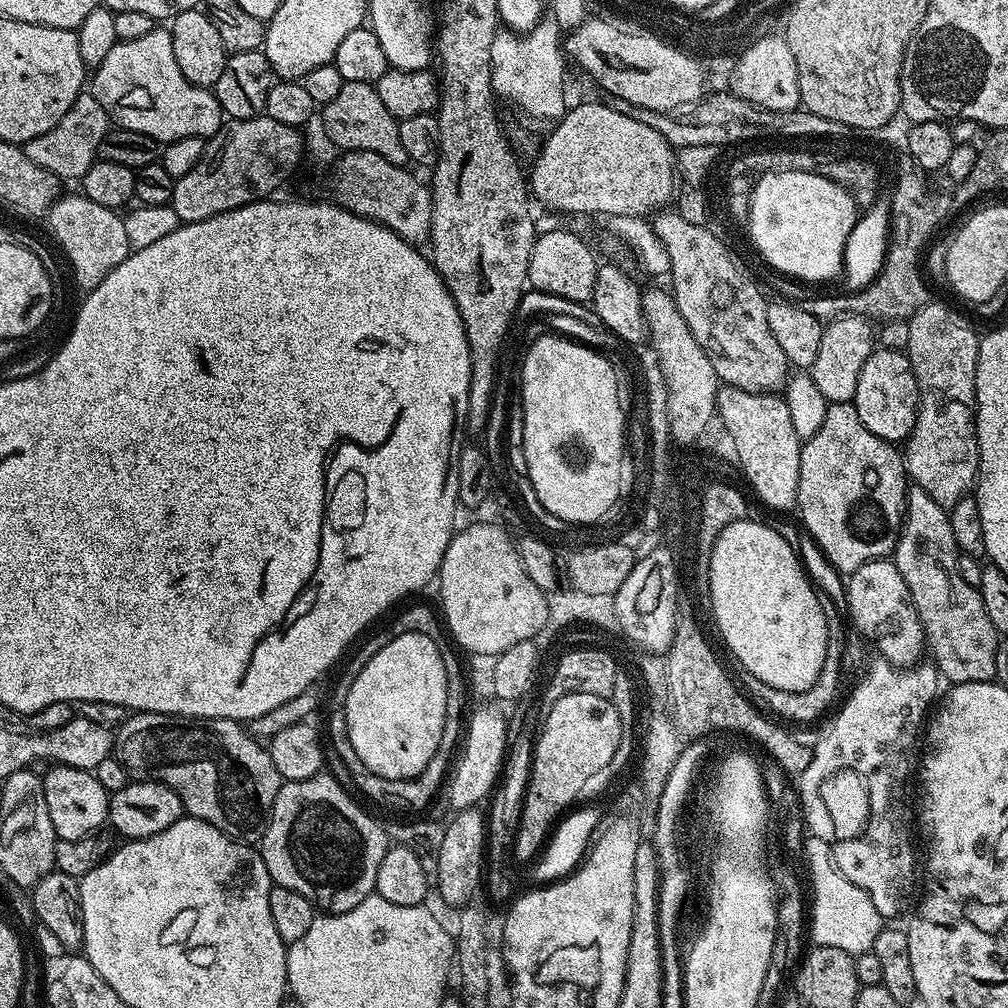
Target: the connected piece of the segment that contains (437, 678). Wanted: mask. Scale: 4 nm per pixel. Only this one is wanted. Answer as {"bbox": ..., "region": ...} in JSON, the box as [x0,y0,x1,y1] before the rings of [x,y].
{"bbox":[343,633,447,780],"region":[[[420,633],[394,638],[363,667],[343,702],[354,754],[382,778],[409,780],[420,776],[442,747],[447,674],[440,647],[437,641]]]}

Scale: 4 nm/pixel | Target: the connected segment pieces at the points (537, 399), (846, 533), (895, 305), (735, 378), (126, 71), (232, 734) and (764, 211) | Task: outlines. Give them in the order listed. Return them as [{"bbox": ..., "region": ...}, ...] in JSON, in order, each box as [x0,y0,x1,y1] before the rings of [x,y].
[{"bbox":[520,334,624,525],"region":[[[556,334],[546,335],[539,340],[533,340],[528,353],[524,356],[524,369],[520,372],[520,396],[524,399],[522,411],[524,413],[524,466],[526,475],[537,492],[538,500],[552,515],[567,516],[569,525],[575,520],[588,520],[590,514],[599,514],[604,507],[612,503],[612,496],[618,495],[618,490],[624,482],[624,467],[620,465],[621,436],[619,423],[622,408],[616,404],[614,394],[613,375],[608,373],[610,363],[602,360],[593,349],[588,346],[578,346],[574,339],[561,338]]]},{"bbox":[796,403,909,574],"region":[[[855,403],[829,404],[818,434],[803,441],[796,508],[814,544],[841,574],[895,553],[909,487],[901,449],[866,430]]]},{"bbox":[800,159,940,322],"region":[[[908,159],[899,164],[896,173],[896,189],[890,194],[891,235],[888,237],[884,265],[876,279],[860,291],[843,294],[844,296],[812,296],[809,300],[801,299],[800,308],[814,314],[814,318],[822,322],[831,322],[838,316],[862,316],[872,322],[907,321],[919,308],[929,303],[928,288],[920,273],[920,259],[924,256],[924,243],[931,238],[932,231],[940,220],[940,212],[932,205],[932,196],[928,193],[929,177],[923,168]]]},{"bbox":[650,210,790,393],"region":[[[668,210],[653,215],[650,223],[670,256],[670,295],[676,301],[676,309],[690,326],[692,337],[698,346],[702,346],[706,358],[710,358],[717,381],[730,388],[741,388],[744,392],[779,393],[788,383],[790,365],[786,354],[782,354],[782,346],[778,346],[778,341],[770,331],[770,322],[766,322],[769,301],[764,300],[759,286],[736,265],[735,258],[728,253],[727,246],[711,232],[711,227],[686,222],[679,214],[671,216]]]},{"bbox":[90,27,226,145],"region":[[[153,27],[150,34],[142,34],[142,38],[133,40],[121,40],[102,58],[100,64],[95,65],[90,76],[90,91],[92,95],[102,102],[102,106],[108,112],[109,117],[119,127],[126,130],[138,130],[138,134],[150,134],[150,138],[160,141],[161,145],[169,144],[178,138],[194,138],[213,136],[219,132],[225,123],[226,117],[219,102],[216,101],[215,91],[207,88],[199,88],[197,84],[191,84],[178,70],[178,58],[174,58],[174,42],[171,31]]]},{"bbox":[114,712,282,842],"region":[[[138,712],[119,725],[114,736],[116,761],[126,769],[133,781],[155,780],[164,784],[182,802],[187,815],[198,818],[222,834],[241,842],[252,842],[268,825],[274,798],[282,783],[267,747],[251,731],[244,732],[235,720],[205,720],[199,716],[171,716],[161,712]]]},{"bbox":[746,172,858,280],"region":[[[765,172],[757,180],[751,185],[746,225],[765,262],[800,280],[839,277],[844,266],[844,247],[858,217],[858,209],[850,193],[816,172]]]}]

